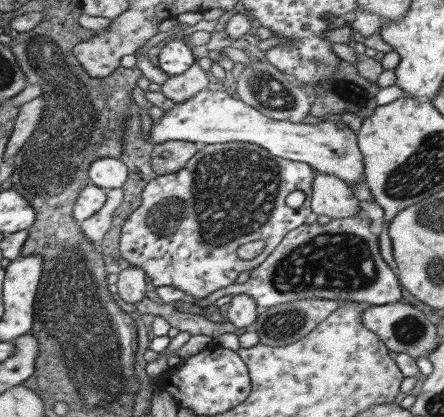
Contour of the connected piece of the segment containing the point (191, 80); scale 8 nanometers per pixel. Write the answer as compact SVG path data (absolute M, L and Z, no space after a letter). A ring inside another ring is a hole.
M195 61L182 74L172 75L161 84L160 93L174 102L184 102L187 98L208 88L208 78Z

